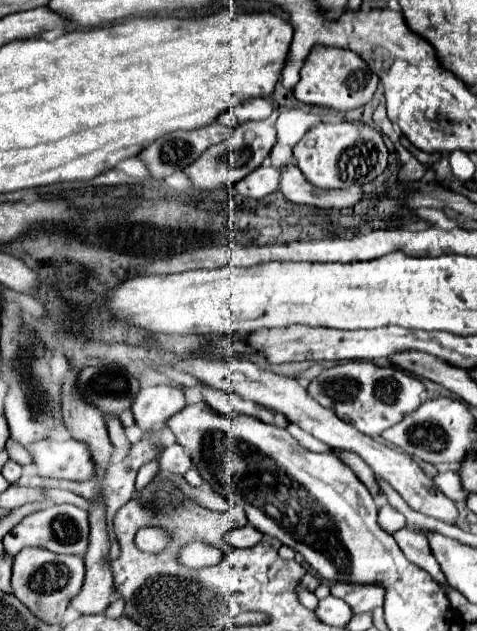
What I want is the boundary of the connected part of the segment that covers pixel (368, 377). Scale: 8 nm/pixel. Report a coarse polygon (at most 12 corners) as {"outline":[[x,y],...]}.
{"outline":[[374,361],[324,369],[308,395],[372,439],[422,403],[414,375]]}

